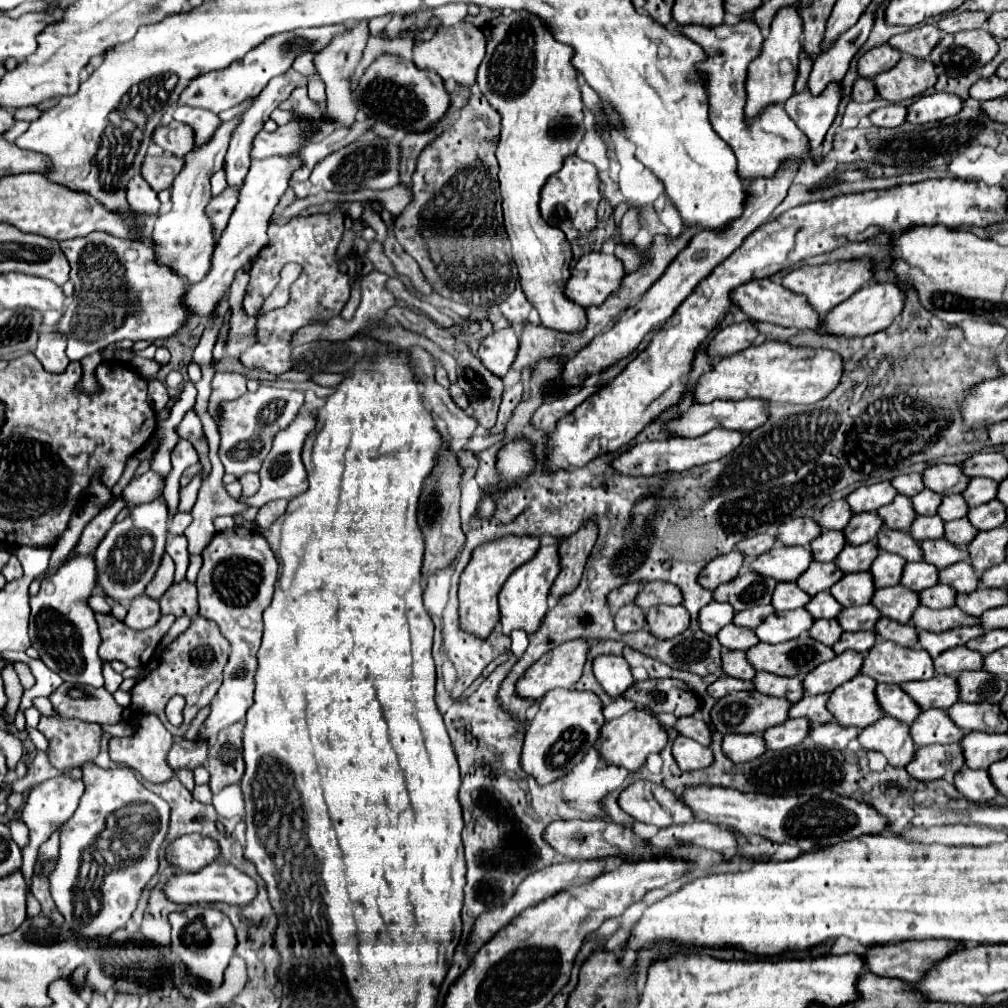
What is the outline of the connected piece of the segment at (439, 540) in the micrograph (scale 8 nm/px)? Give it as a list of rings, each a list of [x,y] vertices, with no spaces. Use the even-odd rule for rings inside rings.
[[[443,450],[443,456],[439,456],[439,464],[435,472],[425,480],[421,498],[419,498],[419,526],[425,536],[425,560],[423,560],[423,578],[427,578],[433,570],[443,568],[451,564],[459,552],[459,548],[465,544],[465,534],[461,530],[459,522],[459,478],[461,468],[455,460],[453,450]]]

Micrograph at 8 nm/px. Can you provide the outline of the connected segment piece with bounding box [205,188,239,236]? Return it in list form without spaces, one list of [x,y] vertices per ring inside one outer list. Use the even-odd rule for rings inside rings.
[[[225,188],[217,198],[213,198],[209,204],[207,204],[207,218],[211,220],[211,226],[215,230],[217,236],[221,236],[223,228],[227,226],[227,220],[237,204],[237,192],[239,188]]]

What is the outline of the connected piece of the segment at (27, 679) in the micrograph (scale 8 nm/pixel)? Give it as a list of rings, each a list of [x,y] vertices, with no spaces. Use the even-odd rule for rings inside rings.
[[[15,662],[15,664],[13,664],[13,668],[15,668],[15,672],[17,672],[17,676],[19,676],[21,684],[23,684],[23,688],[25,688],[25,690],[29,690],[29,688],[35,684],[35,678],[33,678],[33,674],[31,674],[29,666],[27,666],[27,664],[23,664],[23,662]]]

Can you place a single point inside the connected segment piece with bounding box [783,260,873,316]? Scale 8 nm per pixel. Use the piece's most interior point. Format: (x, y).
(824, 286)

